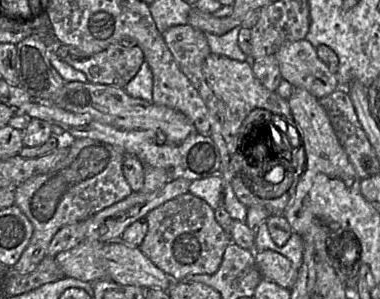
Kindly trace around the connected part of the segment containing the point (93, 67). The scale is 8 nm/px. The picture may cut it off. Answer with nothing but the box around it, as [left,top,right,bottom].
[55,38,144,88]

